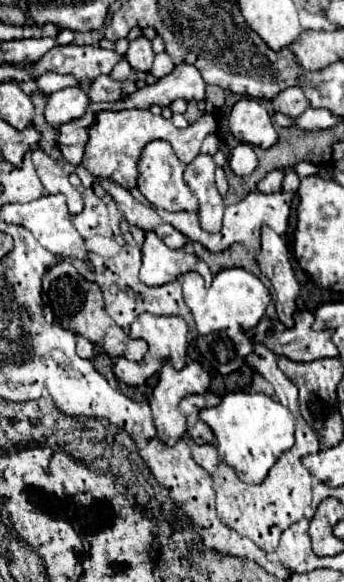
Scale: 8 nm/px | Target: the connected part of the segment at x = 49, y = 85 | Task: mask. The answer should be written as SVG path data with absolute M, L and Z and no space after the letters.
M43 73L39 79L37 79L39 87L45 91L45 93L55 93L59 89L65 89L65 87L73 87L73 85L79 85L79 81L75 77L69 77L69 75L59 75L59 73Z

